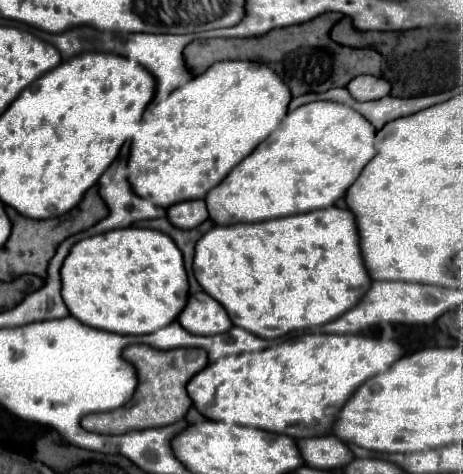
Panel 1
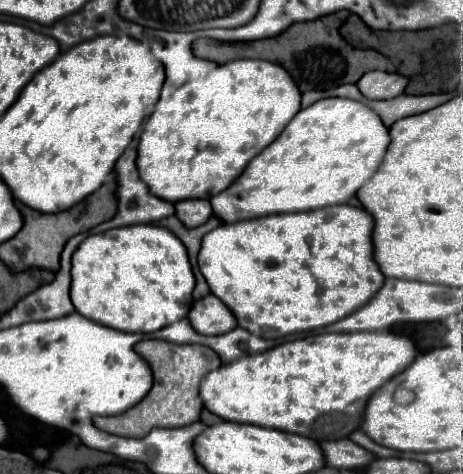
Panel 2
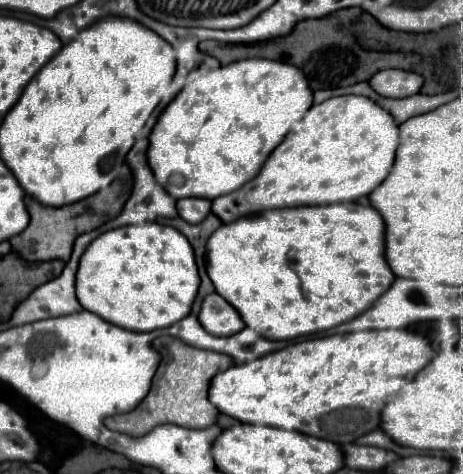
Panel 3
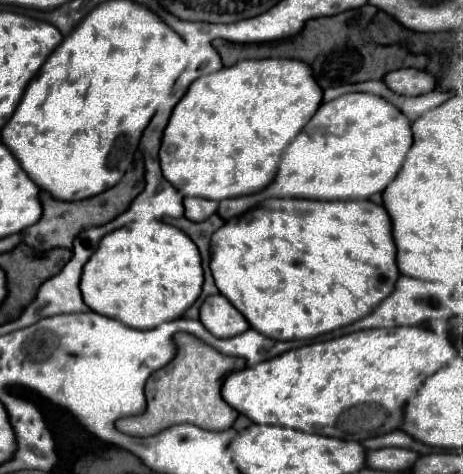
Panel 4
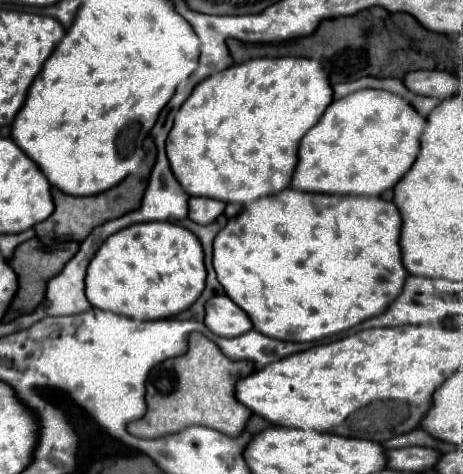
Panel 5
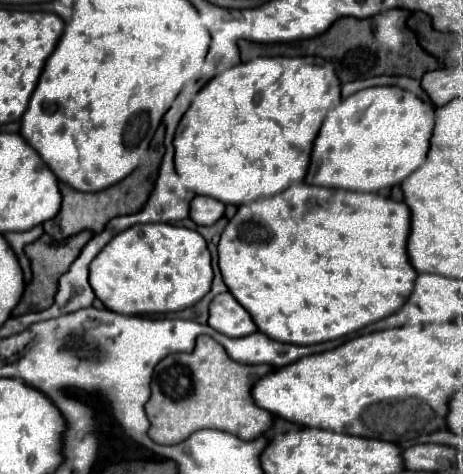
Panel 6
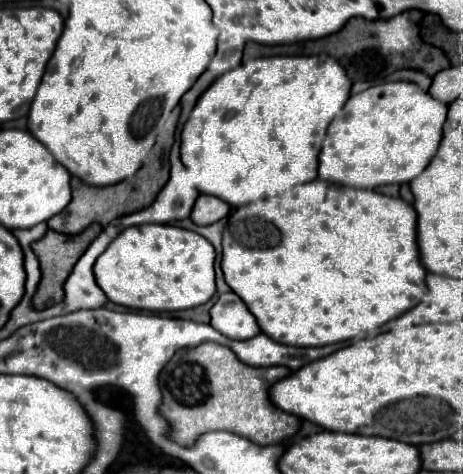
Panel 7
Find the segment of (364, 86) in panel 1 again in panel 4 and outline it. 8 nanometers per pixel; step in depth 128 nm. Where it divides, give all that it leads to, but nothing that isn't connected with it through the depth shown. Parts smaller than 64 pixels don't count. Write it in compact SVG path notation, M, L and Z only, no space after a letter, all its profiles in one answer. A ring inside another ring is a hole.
M402 68L394 70L384 78L386 86L394 90L396 94L404 96L418 96L418 94L428 94L436 88L438 80L426 70L416 70L416 68Z

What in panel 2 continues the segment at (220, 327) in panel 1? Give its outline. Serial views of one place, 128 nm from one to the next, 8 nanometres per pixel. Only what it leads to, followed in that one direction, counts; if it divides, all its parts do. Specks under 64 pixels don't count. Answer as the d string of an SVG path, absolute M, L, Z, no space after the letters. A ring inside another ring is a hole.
M208 294L202 300L194 302L194 306L188 314L188 320L196 328L196 332L208 334L208 336L226 334L238 326L234 314L214 294Z

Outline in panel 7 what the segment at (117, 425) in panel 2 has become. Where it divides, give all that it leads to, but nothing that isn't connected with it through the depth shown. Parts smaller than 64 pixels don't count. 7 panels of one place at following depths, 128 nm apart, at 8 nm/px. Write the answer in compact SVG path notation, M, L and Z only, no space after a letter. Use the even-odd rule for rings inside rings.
M212 342L182 348L160 374L164 396L160 412L172 426L172 440L186 448L192 448L202 434L214 430L240 434L260 446L284 444L300 430L300 418L274 406L270 400L270 388L274 382L290 374L292 370L284 366L248 366L240 362L230 348Z

